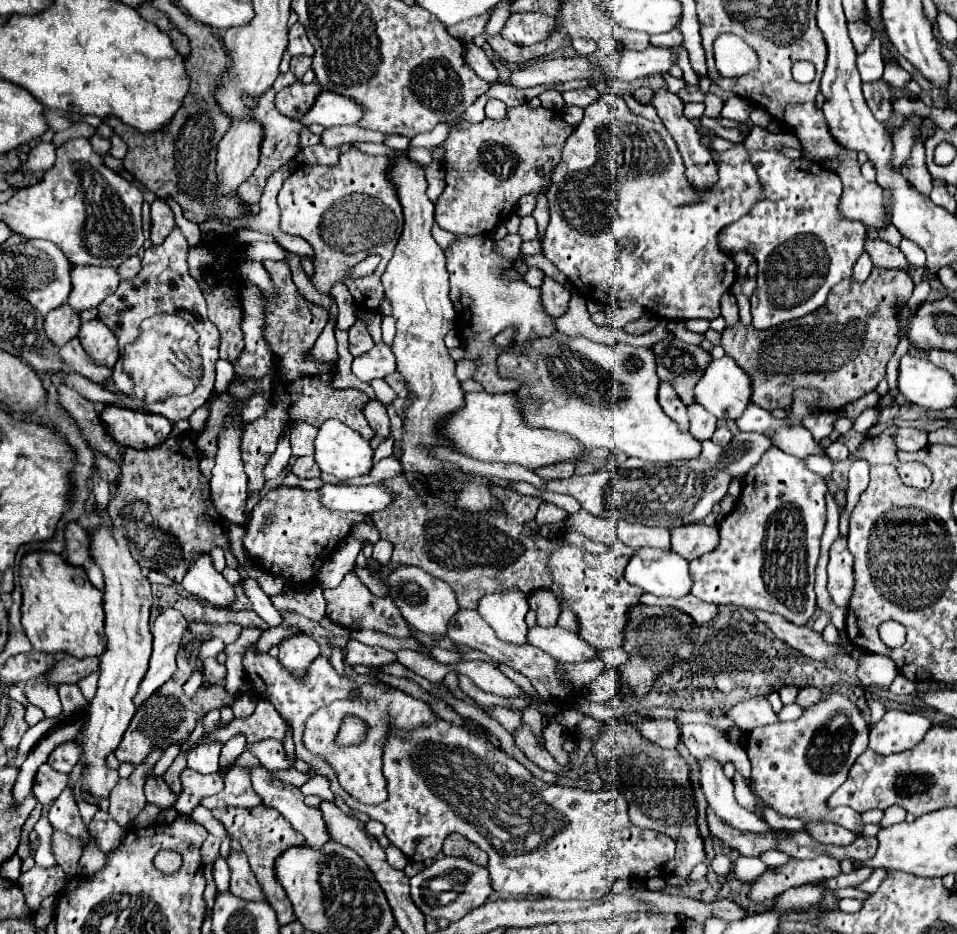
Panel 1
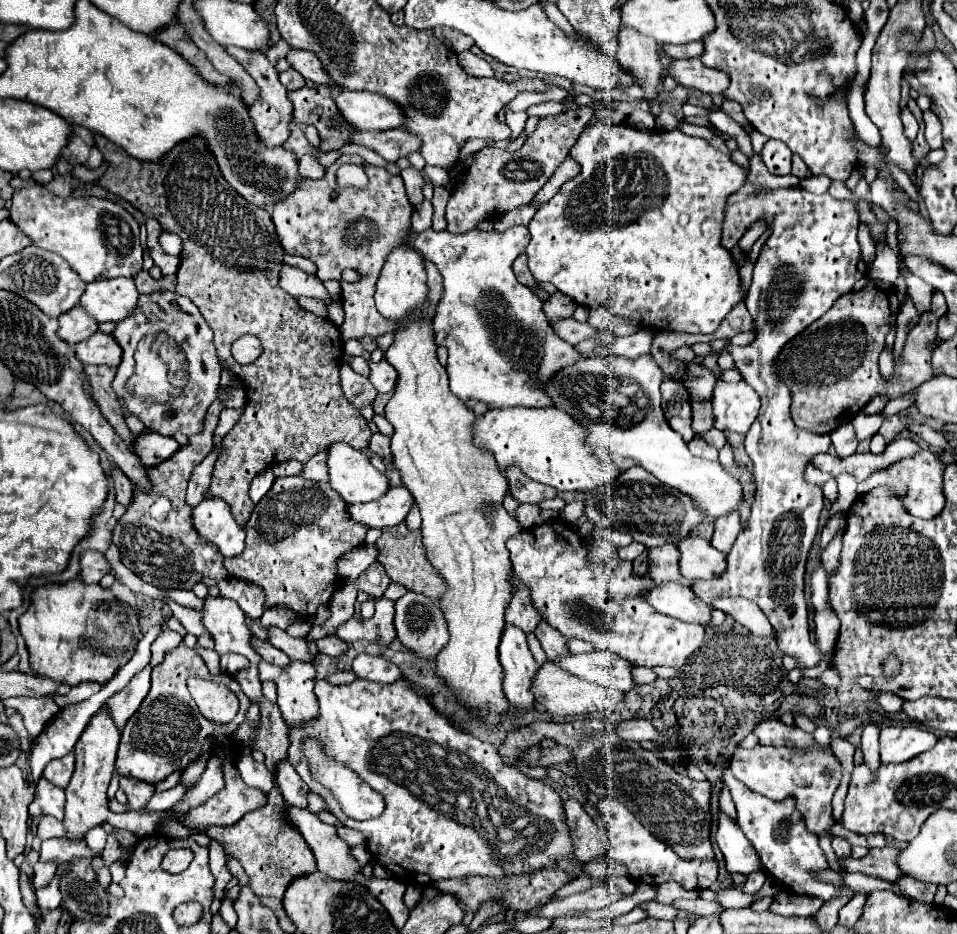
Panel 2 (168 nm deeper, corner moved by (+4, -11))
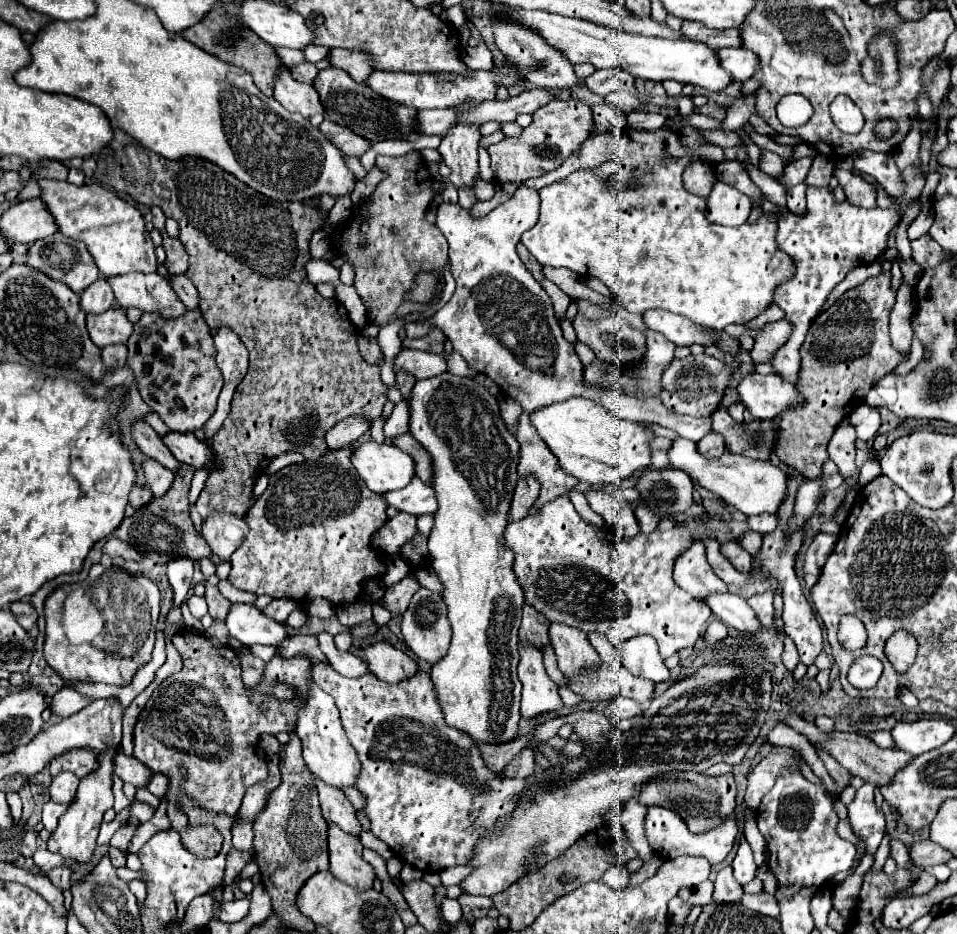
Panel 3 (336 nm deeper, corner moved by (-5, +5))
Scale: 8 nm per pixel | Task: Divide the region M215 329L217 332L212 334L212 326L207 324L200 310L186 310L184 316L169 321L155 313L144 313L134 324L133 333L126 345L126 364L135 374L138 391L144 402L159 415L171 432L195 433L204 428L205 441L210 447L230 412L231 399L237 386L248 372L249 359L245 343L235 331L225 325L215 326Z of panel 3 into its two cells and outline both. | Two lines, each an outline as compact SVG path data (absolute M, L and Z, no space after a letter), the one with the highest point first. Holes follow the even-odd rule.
M186 310L184 316L169 321L163 320L155 313L144 313L134 324L133 333L126 346L128 347L126 364L135 374L141 398L159 415L161 421L169 427L169 431L195 433L204 428L209 418L215 414L223 377L215 360L212 326L207 324L200 310Z
M225 325L215 326L217 332L212 334L216 350L215 360L223 377L222 389L219 395L215 414L209 418L204 426L206 443L212 447L212 439L222 428L225 417L230 412L231 399L240 382L248 372L248 351L235 331Z

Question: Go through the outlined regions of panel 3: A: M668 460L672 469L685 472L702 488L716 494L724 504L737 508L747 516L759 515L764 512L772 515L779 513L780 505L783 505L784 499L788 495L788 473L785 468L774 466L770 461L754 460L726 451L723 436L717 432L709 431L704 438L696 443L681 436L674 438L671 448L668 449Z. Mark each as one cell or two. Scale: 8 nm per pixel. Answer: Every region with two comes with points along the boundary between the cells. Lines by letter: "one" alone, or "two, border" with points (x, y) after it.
A: two, border (696, 442), (697, 450), (707, 458), (719, 456), (725, 450)

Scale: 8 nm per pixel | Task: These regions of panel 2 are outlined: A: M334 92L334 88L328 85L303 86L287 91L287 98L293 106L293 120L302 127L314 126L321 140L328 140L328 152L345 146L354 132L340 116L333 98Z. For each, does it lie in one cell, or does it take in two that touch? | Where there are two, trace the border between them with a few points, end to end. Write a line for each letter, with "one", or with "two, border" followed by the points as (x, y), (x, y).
A: one

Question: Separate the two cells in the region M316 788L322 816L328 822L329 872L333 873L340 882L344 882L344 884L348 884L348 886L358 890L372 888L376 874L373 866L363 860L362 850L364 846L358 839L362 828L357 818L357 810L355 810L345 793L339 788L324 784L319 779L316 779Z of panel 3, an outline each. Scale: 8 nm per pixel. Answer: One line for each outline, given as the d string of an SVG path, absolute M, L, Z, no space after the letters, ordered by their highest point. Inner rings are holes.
M316 779L316 788L323 818L328 823L339 826L343 832L359 838L362 828L357 818L357 810L345 793L339 788L324 784L319 779Z
M328 823L329 872L340 882L358 890L372 888L376 877L373 866L363 860L363 848L358 837Z

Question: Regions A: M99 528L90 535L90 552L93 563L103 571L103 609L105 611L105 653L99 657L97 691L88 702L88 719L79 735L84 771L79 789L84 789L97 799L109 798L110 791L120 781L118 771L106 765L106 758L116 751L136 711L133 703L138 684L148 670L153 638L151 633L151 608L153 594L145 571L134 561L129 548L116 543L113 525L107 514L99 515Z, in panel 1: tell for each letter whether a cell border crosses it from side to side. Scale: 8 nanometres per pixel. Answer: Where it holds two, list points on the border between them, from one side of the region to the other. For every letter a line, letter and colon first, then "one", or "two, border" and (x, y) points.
A: one

